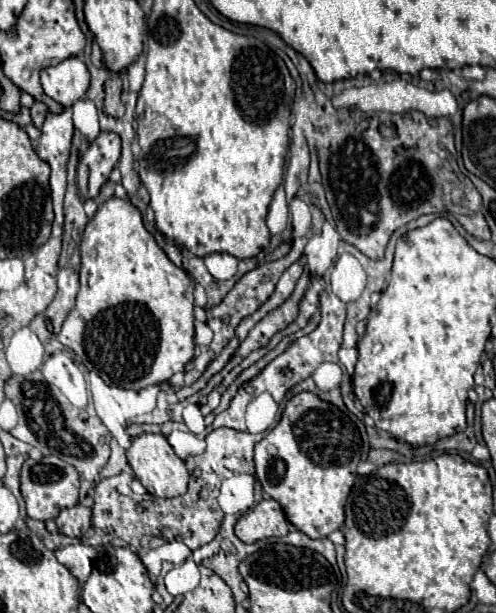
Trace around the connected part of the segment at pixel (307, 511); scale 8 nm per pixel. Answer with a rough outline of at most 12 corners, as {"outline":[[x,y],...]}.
{"outline":[[293,396],[255,446],[263,492],[309,538],[345,520],[361,436]]}

